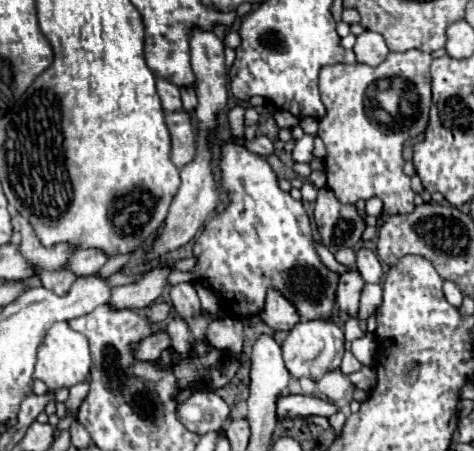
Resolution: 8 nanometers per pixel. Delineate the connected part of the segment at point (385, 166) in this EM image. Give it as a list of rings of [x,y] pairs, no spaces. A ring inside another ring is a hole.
[[[410,50],[410,52],[390,52],[388,58],[380,66],[366,66],[366,64],[332,64],[324,66],[318,76],[320,84],[320,94],[322,102],[326,106],[326,116],[320,120],[318,136],[326,144],[326,176],[328,176],[328,188],[336,194],[336,198],[342,204],[352,204],[356,206],[360,200],[370,200],[370,198],[380,198],[384,208],[382,214],[378,216],[378,226],[382,226],[390,216],[396,214],[410,214],[414,210],[414,190],[410,188],[410,178],[402,172],[404,158],[402,158],[402,146],[406,140],[422,134],[426,120],[428,120],[428,110],[432,104],[432,94],[430,94],[430,64],[432,56]],[[382,80],[390,82],[402,82],[402,86],[396,88],[396,98],[398,98],[398,110],[390,112],[384,108],[386,114],[386,124],[378,122],[374,118],[376,112],[380,112],[380,102],[378,96],[372,92],[372,86],[378,88]]]

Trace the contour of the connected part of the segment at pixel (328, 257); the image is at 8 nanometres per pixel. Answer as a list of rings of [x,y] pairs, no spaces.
[[[314,242],[314,248],[316,248],[320,260],[324,262],[324,266],[326,266],[328,270],[332,270],[332,272],[344,272],[344,270],[346,270],[346,266],[344,266],[344,264],[338,264],[338,262],[334,260],[334,254],[332,254],[330,250],[326,250],[322,244]]]

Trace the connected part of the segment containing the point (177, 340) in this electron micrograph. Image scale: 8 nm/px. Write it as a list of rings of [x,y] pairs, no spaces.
[[[182,318],[169,319],[167,332],[172,336],[174,348],[178,348],[178,352],[190,352],[190,332],[188,332],[188,324]]]

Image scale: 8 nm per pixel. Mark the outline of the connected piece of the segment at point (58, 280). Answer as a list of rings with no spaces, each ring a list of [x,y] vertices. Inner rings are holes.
[[[20,214],[12,216],[12,230],[18,234],[18,250],[22,258],[34,268],[42,286],[58,294],[66,292],[66,288],[70,288],[76,278],[76,274],[68,270],[68,262],[78,252],[78,248],[68,242],[56,244],[52,248],[42,246],[42,242],[36,238],[32,224]]]

